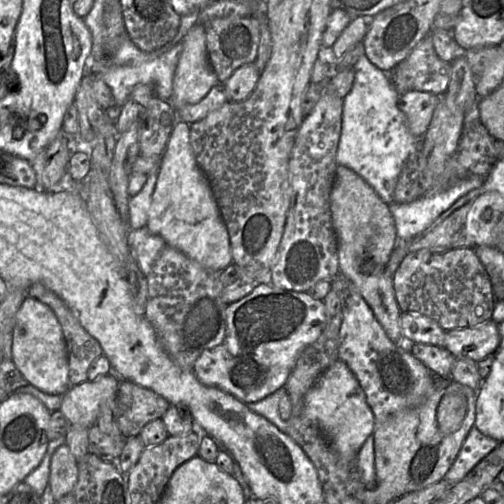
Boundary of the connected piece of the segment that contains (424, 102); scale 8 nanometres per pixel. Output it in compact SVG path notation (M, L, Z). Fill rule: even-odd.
M408 91L398 99L398 107L405 116L410 133L422 138L443 96L423 91Z

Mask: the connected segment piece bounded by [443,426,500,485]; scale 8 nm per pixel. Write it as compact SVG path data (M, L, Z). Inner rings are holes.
M474 426L443 479L451 485L458 483L499 444L500 442L483 434Z

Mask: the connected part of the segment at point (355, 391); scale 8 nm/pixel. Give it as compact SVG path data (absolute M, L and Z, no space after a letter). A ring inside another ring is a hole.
M341 360L334 361L307 391L303 399L304 415L326 436L330 445L346 458L355 458L375 425L374 414L356 376Z

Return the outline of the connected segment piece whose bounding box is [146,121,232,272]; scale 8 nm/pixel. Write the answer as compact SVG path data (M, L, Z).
M177 121L174 124L166 147L159 158L157 180L151 197L146 227L153 234L161 236L167 246L178 249L208 270L220 272L232 262L227 227L209 181L195 159L189 142L189 124L184 121Z

